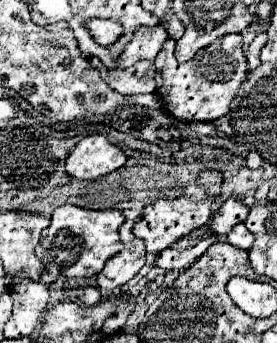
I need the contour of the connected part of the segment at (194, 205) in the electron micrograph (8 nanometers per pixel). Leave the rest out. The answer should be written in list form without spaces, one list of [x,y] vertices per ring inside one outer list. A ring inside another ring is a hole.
[[[199,181],[197,183],[191,183],[191,185],[185,187],[185,191],[183,191],[181,197],[177,197],[177,199],[159,199],[153,205],[145,207],[145,213],[135,223],[133,233],[145,241],[149,253],[155,253],[157,255],[163,249],[171,247],[175,241],[179,241],[181,237],[185,237],[191,231],[207,225],[209,219],[211,219],[211,203],[213,203],[213,199],[219,193],[221,193],[221,187],[215,187],[215,189],[211,189],[211,191],[205,193],[203,187],[199,185]]]

